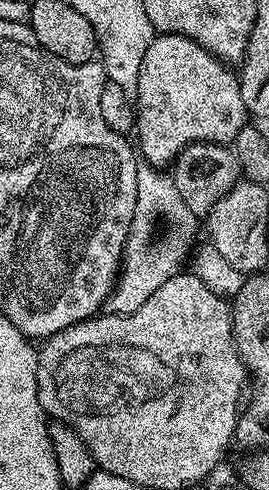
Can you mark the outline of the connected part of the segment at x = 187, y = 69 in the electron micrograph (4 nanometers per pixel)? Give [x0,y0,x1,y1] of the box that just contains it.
[135,34,247,169]

